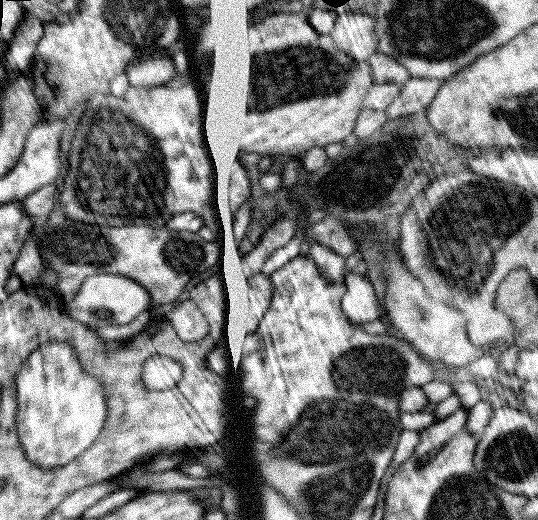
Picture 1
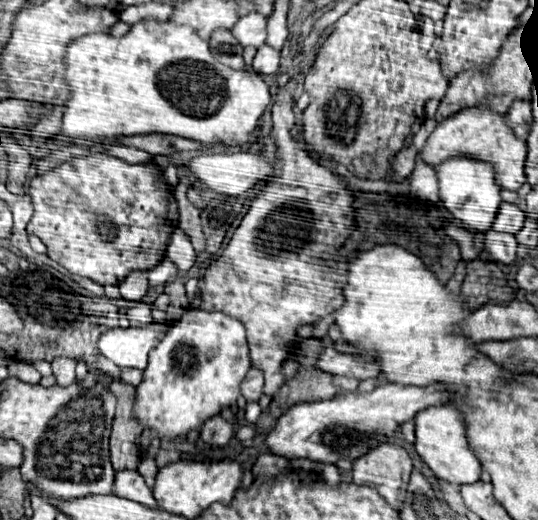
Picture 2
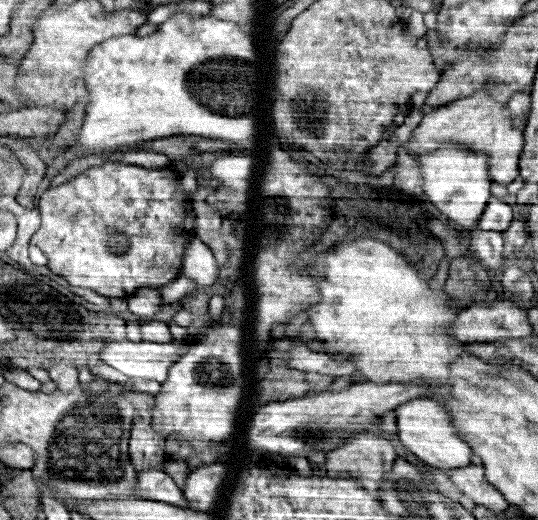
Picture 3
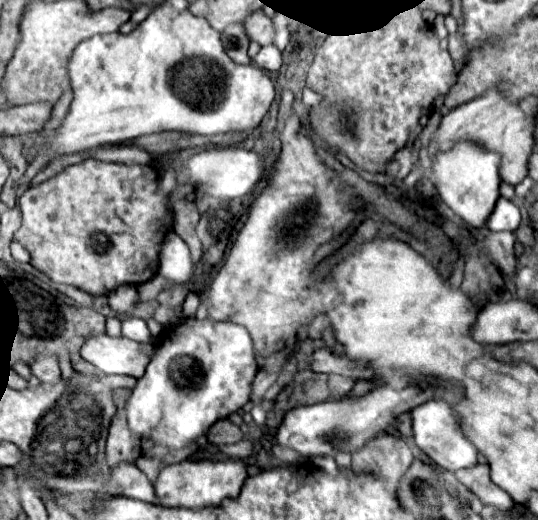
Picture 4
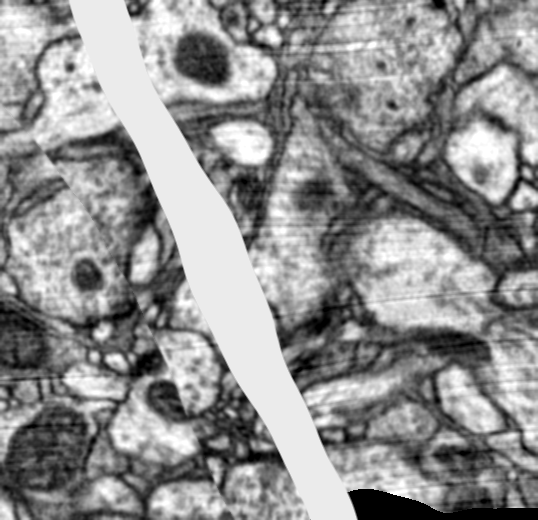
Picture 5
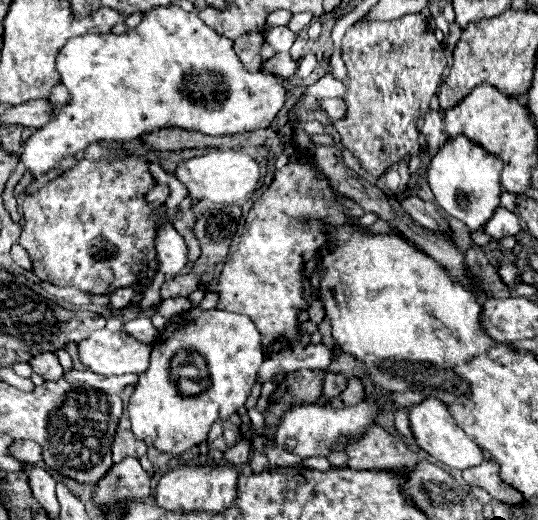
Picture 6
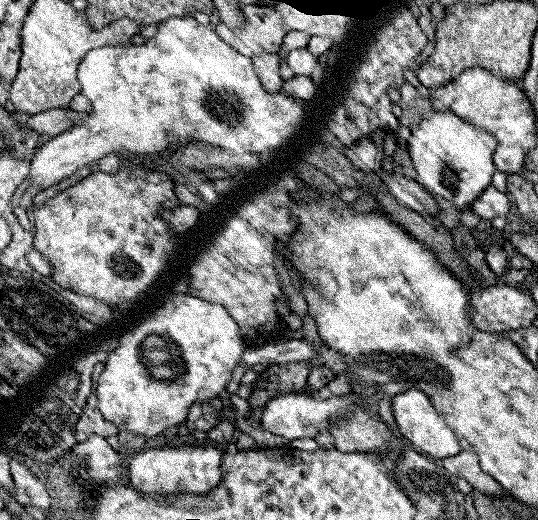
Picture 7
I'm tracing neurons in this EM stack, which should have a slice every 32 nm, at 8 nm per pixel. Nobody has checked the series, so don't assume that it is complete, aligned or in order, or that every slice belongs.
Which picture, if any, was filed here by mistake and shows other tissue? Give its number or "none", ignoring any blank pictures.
1

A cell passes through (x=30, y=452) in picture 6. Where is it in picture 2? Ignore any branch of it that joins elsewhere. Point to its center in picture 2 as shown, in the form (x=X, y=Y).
(x=5, y=454)

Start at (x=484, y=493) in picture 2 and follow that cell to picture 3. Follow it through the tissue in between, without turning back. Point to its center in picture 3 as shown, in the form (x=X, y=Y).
(x=471, y=480)

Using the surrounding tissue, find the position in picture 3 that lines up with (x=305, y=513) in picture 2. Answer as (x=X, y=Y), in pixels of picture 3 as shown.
(x=279, y=508)

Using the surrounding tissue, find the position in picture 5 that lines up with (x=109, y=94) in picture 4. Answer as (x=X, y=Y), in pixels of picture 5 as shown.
(x=79, y=95)

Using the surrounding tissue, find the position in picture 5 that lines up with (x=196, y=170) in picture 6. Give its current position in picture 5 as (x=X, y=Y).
(x=218, y=135)

